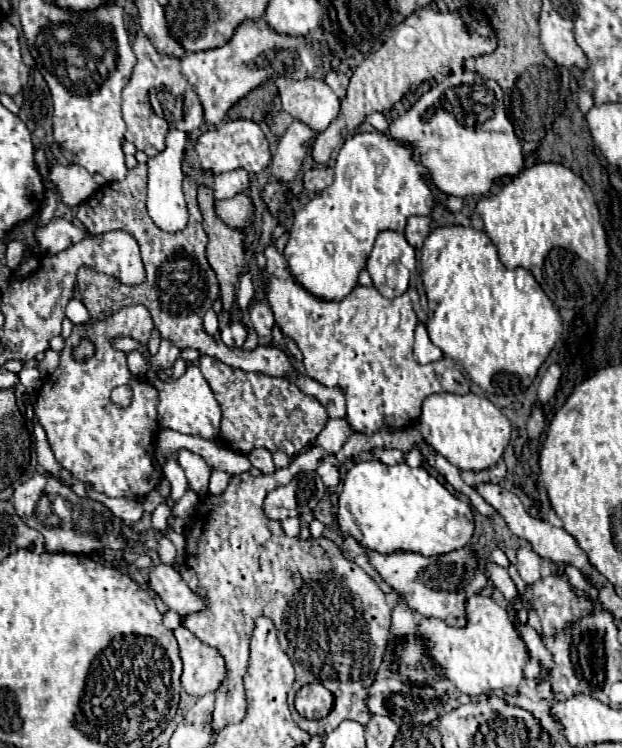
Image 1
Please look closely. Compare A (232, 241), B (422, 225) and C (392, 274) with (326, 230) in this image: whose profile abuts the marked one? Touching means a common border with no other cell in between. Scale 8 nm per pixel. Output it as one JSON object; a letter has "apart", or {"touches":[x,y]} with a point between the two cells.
{"A":"apart","B":{"touches":[409,217]},"C":{"touches":[376,238]}}

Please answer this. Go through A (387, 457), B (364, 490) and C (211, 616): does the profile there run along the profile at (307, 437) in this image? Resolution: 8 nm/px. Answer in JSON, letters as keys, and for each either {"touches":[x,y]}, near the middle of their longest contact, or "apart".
{"A":"apart","B":"apart","C":{"touches":[313,441]}}

